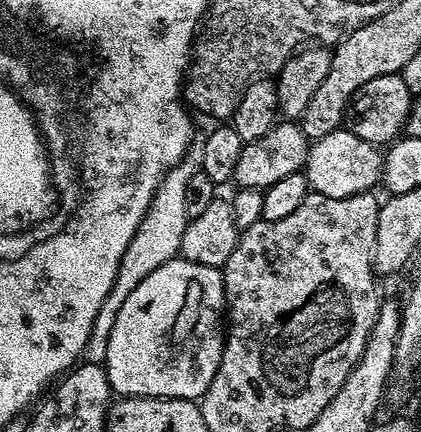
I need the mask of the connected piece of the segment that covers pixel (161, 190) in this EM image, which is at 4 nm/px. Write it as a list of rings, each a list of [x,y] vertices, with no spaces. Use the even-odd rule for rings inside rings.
[[[194,142],[188,147],[188,152],[180,163],[175,164],[162,178],[134,238],[130,238],[130,246],[126,246],[126,254],[122,254],[122,262],[118,266],[114,286],[106,302],[102,302],[102,310],[98,310],[98,318],[94,318],[90,338],[86,338],[83,363],[103,364],[106,358],[106,345],[110,342],[110,330],[114,330],[114,318],[118,318],[118,310],[122,310],[122,302],[130,298],[134,286],[138,286],[138,282],[142,282],[146,274],[154,274],[158,266],[177,259],[182,246],[182,234],[186,234],[186,226],[189,222],[186,214],[186,186],[190,183],[190,174],[194,174],[201,167],[202,152],[202,143]]]

